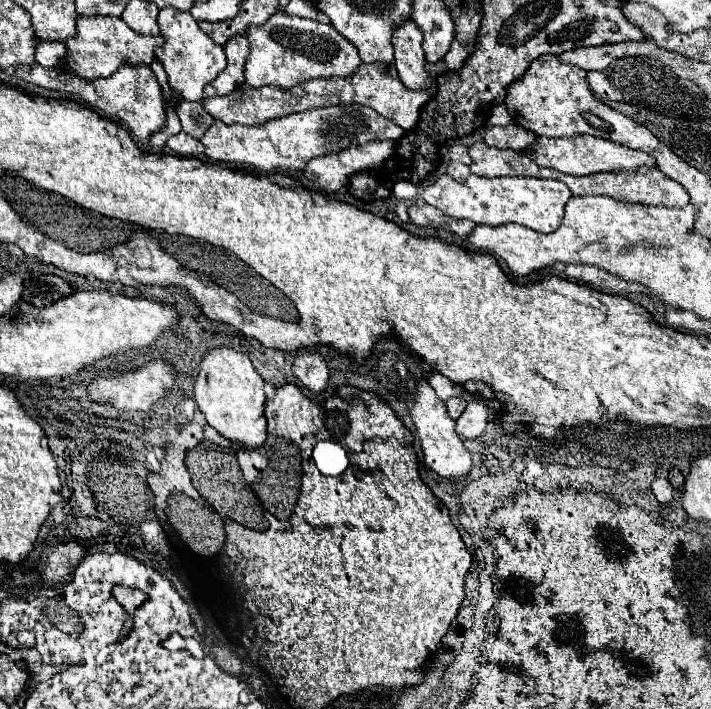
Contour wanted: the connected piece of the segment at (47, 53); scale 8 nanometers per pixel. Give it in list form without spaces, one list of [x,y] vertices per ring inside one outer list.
[[[39,41],[35,47],[35,61],[47,69],[57,65],[65,57],[65,45],[57,41]]]

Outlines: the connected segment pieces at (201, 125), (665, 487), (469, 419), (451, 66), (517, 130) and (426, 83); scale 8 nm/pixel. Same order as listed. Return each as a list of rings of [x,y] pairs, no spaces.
[[[183,101],[181,105],[175,107],[179,119],[181,119],[181,127],[185,133],[201,139],[203,133],[213,125],[213,119],[205,113],[205,109],[201,107],[201,103],[189,103]]]
[[[657,477],[655,481],[653,481],[653,495],[655,495],[655,499],[659,501],[659,503],[669,503],[669,501],[673,501],[675,497],[673,497],[673,487],[669,485],[669,481],[667,481],[667,477]]]
[[[471,401],[457,419],[457,435],[461,439],[477,439],[489,423],[489,407],[481,401]]]
[[[453,41],[449,53],[445,55],[445,65],[449,71],[459,71],[463,65],[465,65],[465,49],[461,49],[461,45],[457,45],[457,41]]]
[[[505,125],[505,127],[493,127],[485,131],[487,145],[497,147],[497,149],[513,149],[513,151],[525,151],[537,141],[537,135],[531,133],[529,129],[523,129],[521,125]]]
[[[405,21],[393,33],[395,47],[395,67],[401,83],[407,89],[429,89],[431,79],[425,71],[425,57],[421,49],[423,37],[415,21]]]

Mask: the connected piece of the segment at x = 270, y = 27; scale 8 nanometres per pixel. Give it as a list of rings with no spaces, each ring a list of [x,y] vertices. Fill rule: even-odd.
[[[283,11],[273,13],[263,25],[249,25],[245,29],[245,35],[249,39],[245,83],[251,87],[293,87],[301,81],[317,77],[345,77],[353,75],[361,65],[355,45],[341,37],[333,29],[333,25],[317,23],[303,17],[291,17]]]

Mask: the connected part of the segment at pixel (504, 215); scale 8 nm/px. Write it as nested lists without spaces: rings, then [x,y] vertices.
[[[449,175],[437,177],[429,187],[423,189],[423,201],[441,209],[453,219],[469,219],[477,225],[505,225],[519,223],[539,233],[553,233],[561,221],[565,203],[569,201],[571,191],[561,181],[539,179],[539,177],[501,177],[487,179],[471,175],[465,185],[459,185]]]

